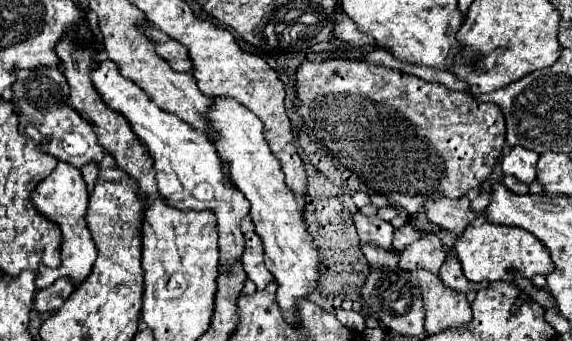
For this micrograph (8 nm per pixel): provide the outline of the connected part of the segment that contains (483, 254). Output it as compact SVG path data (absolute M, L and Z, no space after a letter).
M469 225L455 243L457 257L463 265L463 273L469 281L515 281L515 279L531 279L537 287L545 287L545 275L553 271L553 261L549 257L549 249L535 239L529 231L521 227L507 227L507 225Z

